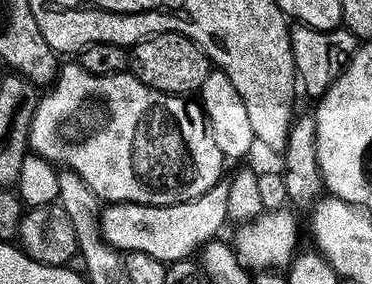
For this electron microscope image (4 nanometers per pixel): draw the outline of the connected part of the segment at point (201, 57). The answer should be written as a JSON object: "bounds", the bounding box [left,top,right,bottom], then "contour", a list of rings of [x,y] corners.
{"bounds":[129,31,213,96],"contour":[[[170,31],[142,39],[129,51],[129,71],[149,89],[166,95],[194,96],[203,90],[213,70],[211,58],[189,37]]]}

